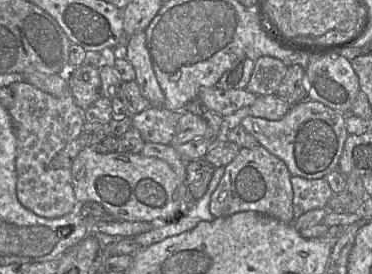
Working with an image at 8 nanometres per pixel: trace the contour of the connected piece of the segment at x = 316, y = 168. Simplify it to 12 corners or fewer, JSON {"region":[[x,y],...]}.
{"region":[[306,99],[239,122],[292,176],[338,169],[345,114]]}

